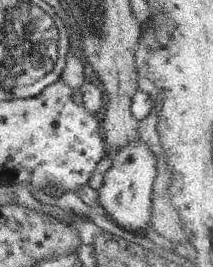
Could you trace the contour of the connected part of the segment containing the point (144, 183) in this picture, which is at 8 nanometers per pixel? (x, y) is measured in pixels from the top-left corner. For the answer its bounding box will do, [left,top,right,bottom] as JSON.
[97,140,156,235]

